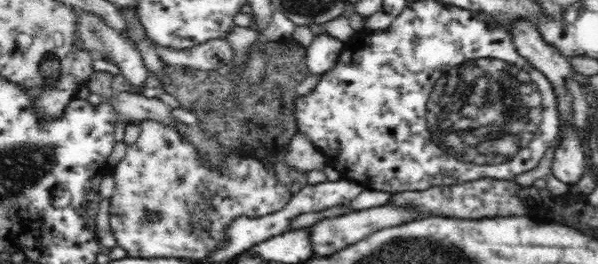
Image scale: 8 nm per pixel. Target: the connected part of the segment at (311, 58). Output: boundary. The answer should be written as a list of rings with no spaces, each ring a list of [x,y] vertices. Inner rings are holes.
[[[326,33],[315,36],[310,46],[306,48],[308,74],[322,75],[331,70],[343,47],[344,42]]]

